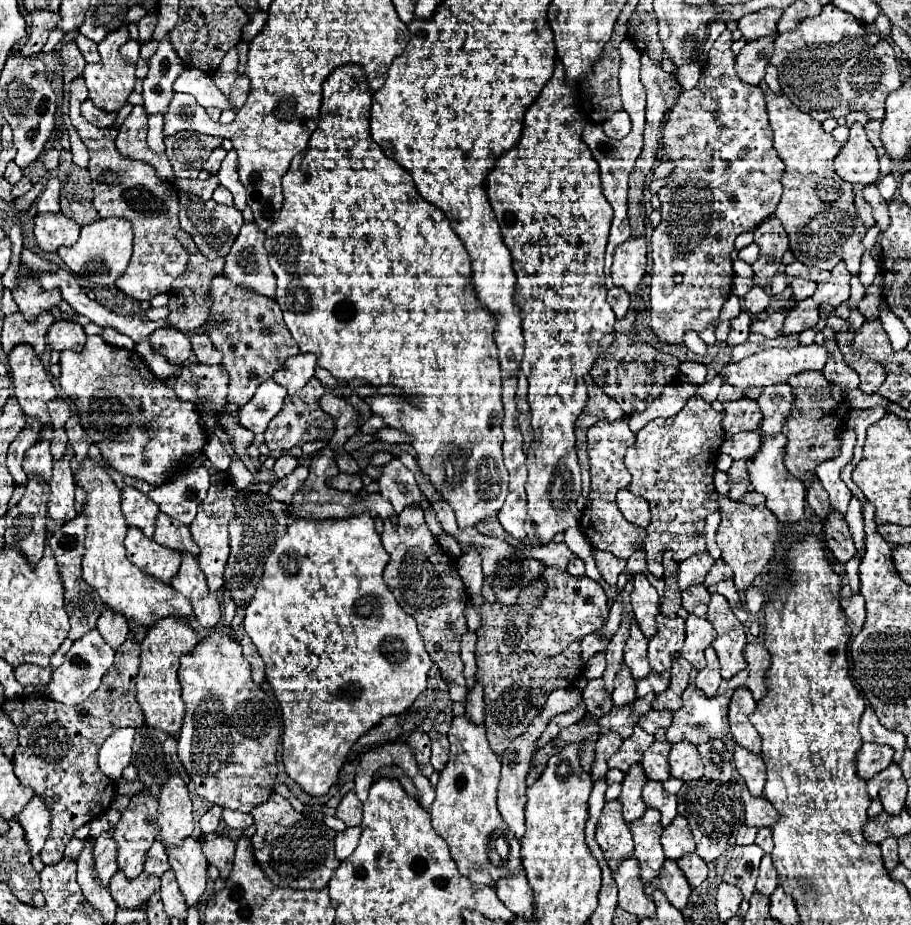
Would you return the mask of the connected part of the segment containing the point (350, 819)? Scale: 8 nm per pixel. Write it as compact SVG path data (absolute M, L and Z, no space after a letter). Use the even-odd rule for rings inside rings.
M350 791L342 803L336 809L336 817L346 823L346 827L354 827L362 823L362 801L356 797L354 791Z

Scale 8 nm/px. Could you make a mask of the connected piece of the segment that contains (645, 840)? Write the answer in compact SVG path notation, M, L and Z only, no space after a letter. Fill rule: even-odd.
M648 809L640 819L630 823L630 833L634 839L634 857L640 861L640 879L642 883L650 883L666 859L660 843L660 813Z

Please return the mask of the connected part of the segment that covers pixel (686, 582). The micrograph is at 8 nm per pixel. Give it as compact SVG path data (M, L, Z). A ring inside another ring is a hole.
M698 553L698 555L684 559L678 571L678 587L684 591L690 585L704 583L704 577L712 565L714 565L714 559L708 553Z

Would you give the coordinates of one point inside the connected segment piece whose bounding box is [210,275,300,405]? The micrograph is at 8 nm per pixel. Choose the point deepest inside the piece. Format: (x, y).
(255, 341)

